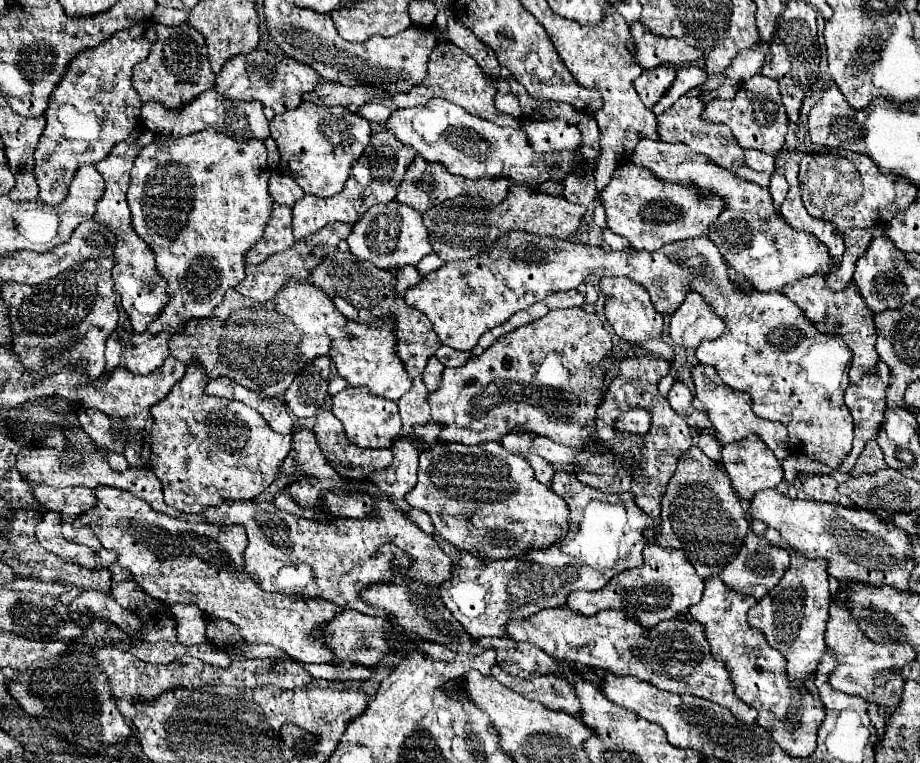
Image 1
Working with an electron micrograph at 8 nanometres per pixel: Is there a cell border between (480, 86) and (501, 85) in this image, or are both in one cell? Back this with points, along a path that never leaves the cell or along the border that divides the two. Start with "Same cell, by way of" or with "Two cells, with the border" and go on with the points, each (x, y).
Two cells, with the border (492, 78), (496, 89), (494, 98), (496, 110), (522, 120)

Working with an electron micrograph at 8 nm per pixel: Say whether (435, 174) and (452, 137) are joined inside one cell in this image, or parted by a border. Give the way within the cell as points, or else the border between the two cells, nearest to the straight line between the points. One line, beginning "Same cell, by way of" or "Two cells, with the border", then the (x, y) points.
Two cells, with the border (417, 155), (424, 157), (428, 162), (439, 162), (441, 165), (444, 165), (446, 170), (450, 171), (450, 174), (476, 180)

